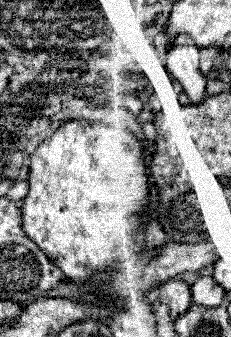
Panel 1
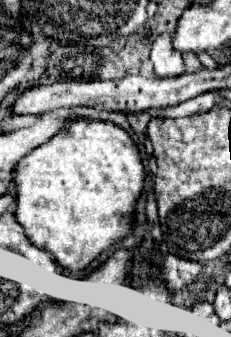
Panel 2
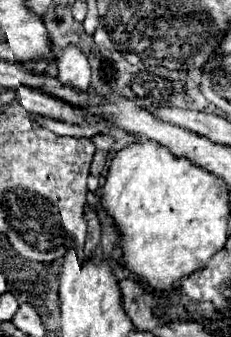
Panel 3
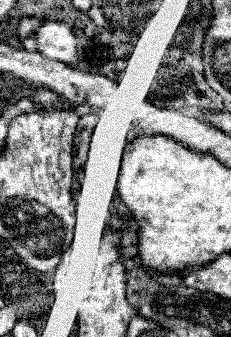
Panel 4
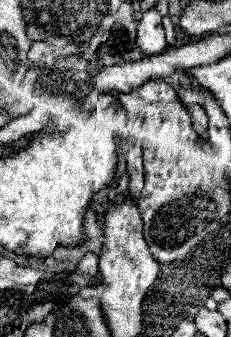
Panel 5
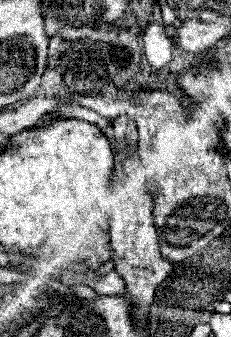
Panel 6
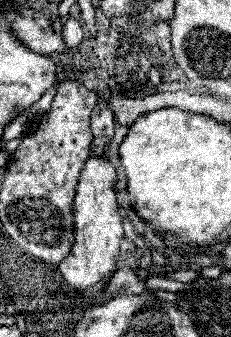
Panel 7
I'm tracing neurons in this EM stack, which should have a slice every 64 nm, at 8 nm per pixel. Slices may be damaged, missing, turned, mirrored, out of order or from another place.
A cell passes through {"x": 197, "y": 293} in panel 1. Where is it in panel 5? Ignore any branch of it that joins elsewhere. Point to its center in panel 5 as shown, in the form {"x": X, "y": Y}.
{"x": 186, "y": 332}

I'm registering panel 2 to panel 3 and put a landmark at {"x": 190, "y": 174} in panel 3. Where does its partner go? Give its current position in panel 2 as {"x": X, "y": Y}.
{"x": 49, "y": 152}

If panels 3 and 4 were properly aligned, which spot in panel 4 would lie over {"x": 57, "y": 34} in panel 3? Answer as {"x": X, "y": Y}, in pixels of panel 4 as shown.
{"x": 34, "y": 14}

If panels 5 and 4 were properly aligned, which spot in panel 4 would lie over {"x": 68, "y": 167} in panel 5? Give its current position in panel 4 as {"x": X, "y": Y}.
{"x": 170, "y": 170}

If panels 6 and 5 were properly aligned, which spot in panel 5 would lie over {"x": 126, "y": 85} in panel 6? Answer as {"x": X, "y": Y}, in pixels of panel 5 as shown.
{"x": 119, "y": 67}

